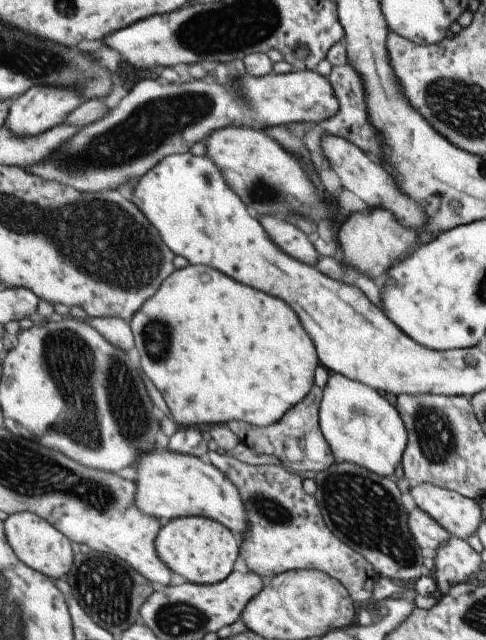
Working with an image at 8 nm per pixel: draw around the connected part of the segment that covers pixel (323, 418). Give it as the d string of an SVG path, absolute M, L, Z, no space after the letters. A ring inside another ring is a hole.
M330 372L325 386L321 388L317 413L322 436L336 463L352 463L381 477L392 476L398 462L401 462L407 434L397 409L390 405L383 396L378 395L375 389L361 382L350 380L341 374Z

